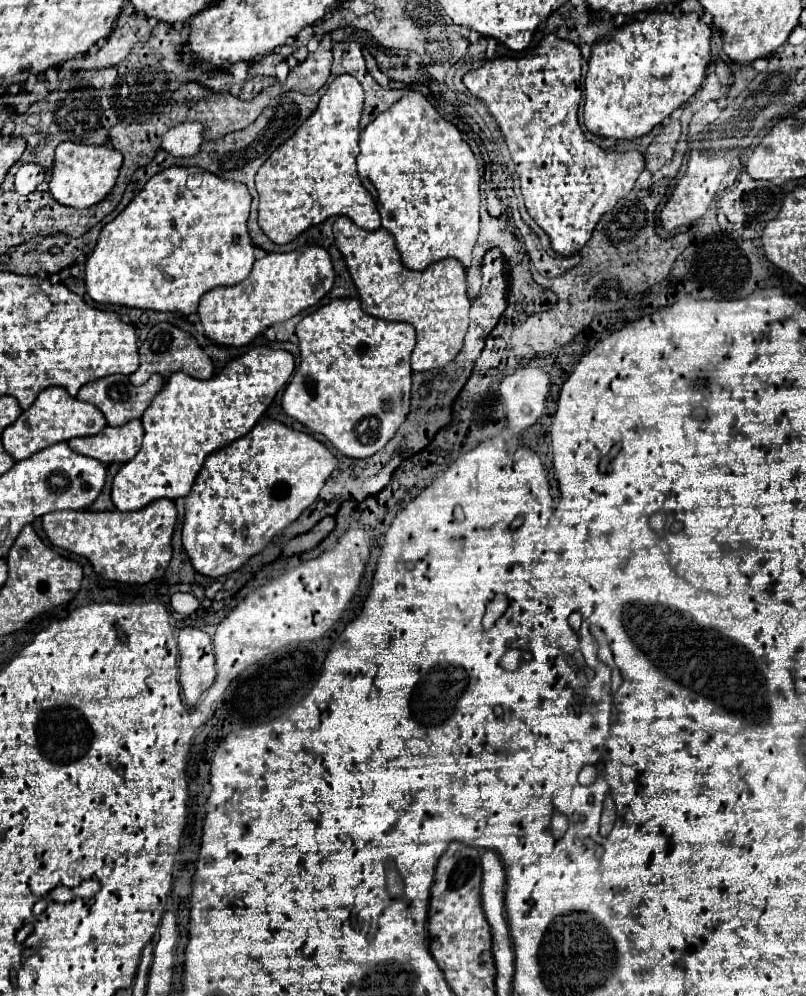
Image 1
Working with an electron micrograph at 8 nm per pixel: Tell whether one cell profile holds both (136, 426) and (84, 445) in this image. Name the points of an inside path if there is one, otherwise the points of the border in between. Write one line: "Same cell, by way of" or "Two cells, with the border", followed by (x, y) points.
Same cell, by way of (88, 450)

